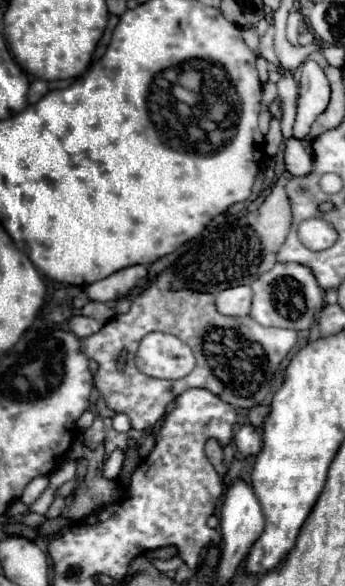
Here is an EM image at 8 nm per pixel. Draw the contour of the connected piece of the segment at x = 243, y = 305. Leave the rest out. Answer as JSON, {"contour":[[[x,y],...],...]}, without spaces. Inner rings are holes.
{"contour":[[[247,285],[231,287],[231,289],[225,289],[217,295],[217,309],[223,315],[245,317],[251,311],[251,299],[253,299],[251,287],[247,287]]]}

